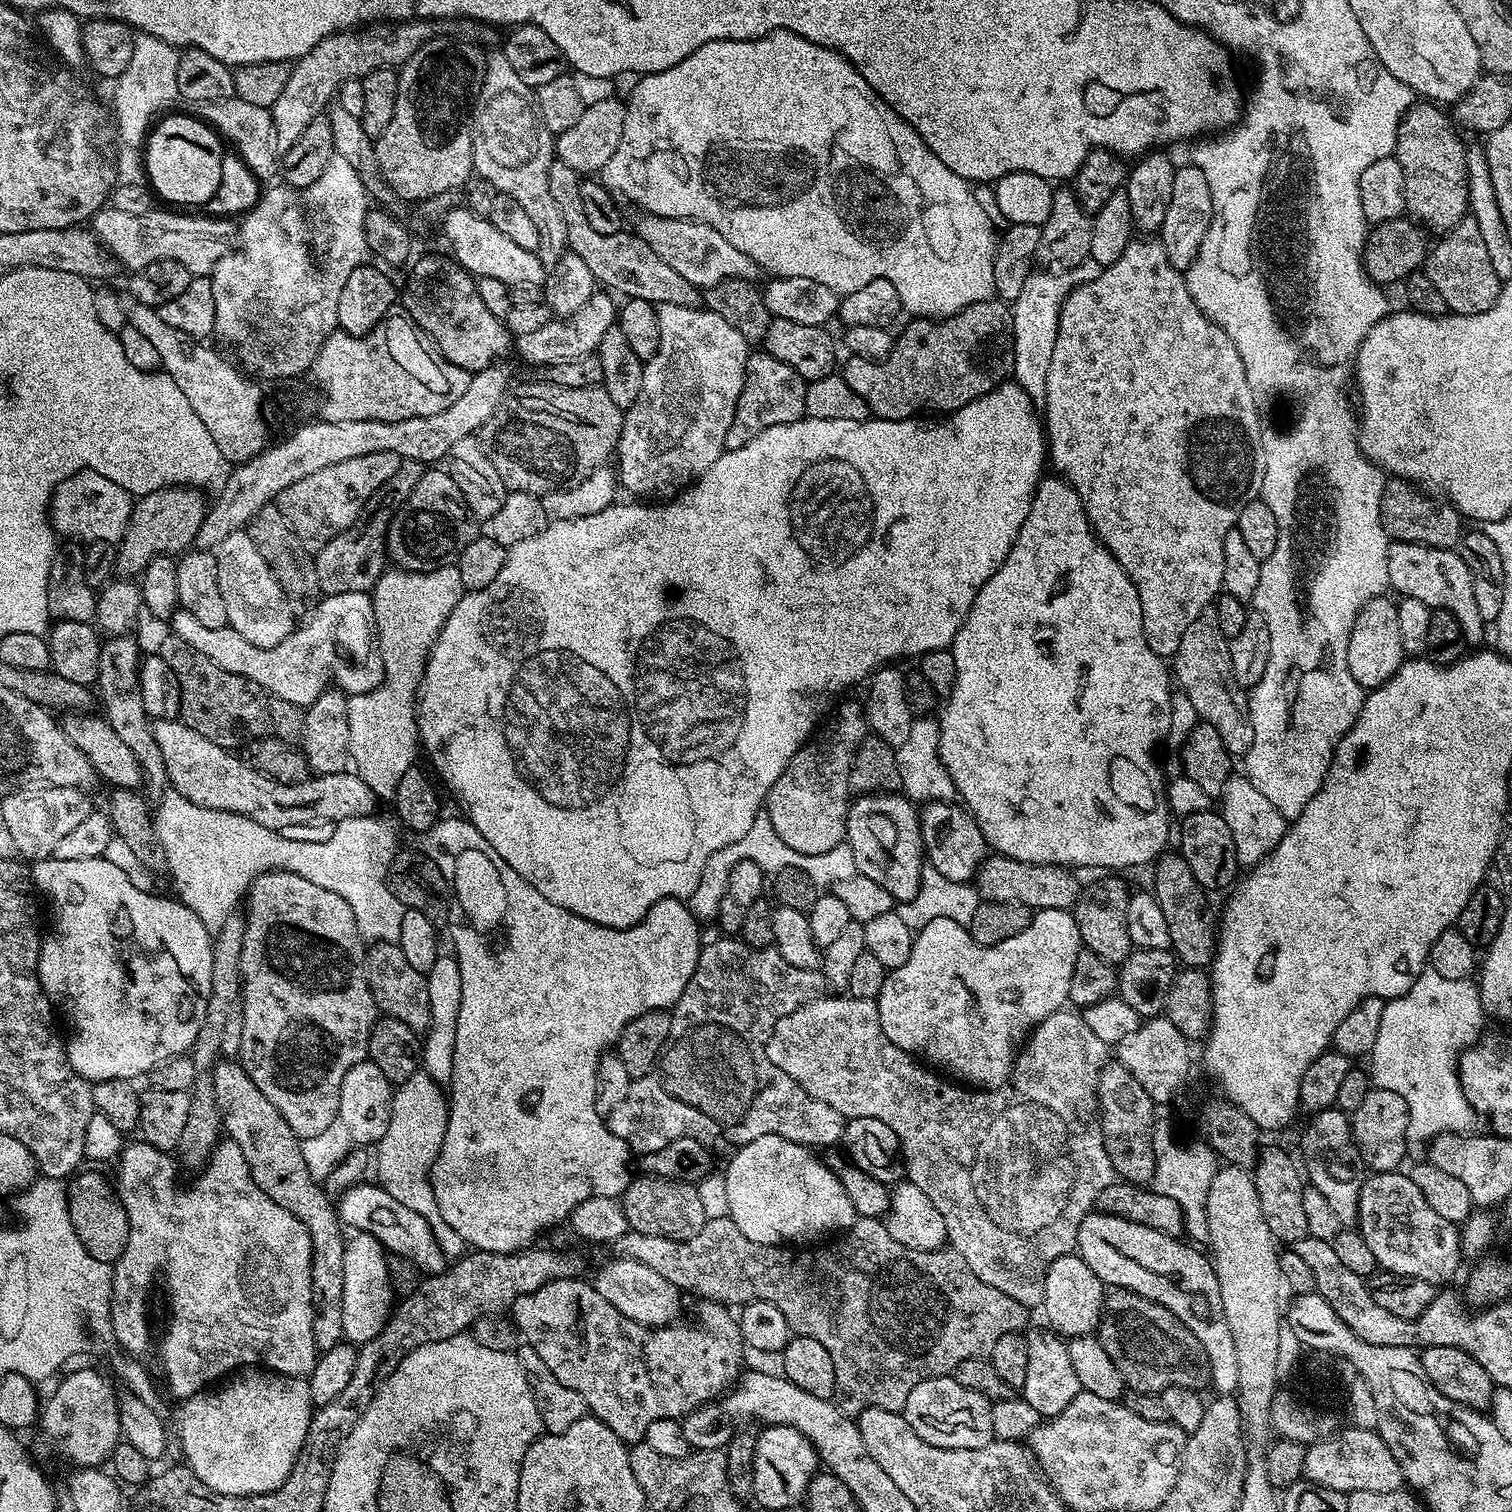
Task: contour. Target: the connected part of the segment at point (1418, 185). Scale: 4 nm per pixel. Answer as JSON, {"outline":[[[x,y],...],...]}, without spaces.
{"outline":[[[1432,102],[1413,103],[1398,126],[1394,155],[1402,166],[1404,207],[1411,219],[1436,234],[1447,232],[1469,215],[1466,144],[1459,135],[1449,113]]]}

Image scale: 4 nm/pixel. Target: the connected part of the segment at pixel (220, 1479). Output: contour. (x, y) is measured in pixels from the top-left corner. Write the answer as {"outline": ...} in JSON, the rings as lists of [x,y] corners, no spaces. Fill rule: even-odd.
{"outline":[[[245,1366],[231,1373],[220,1386],[217,1392],[195,1392],[181,1403],[184,1404],[180,1408],[183,1463],[192,1468],[194,1474],[198,1474],[198,1478],[210,1486],[210,1490],[218,1490],[218,1494],[253,1496],[278,1490],[278,1486],[286,1482],[302,1450],[302,1442],[306,1442],[306,1430],[310,1430],[314,1405],[307,1379],[303,1376],[287,1376],[263,1366]]]}

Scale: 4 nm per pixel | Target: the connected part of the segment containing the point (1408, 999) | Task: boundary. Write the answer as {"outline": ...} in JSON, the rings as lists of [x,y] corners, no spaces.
{"outline":[[[1431,966],[1406,994],[1387,1001],[1382,1010],[1378,1042],[1370,1053],[1370,1080],[1382,1090],[1402,1094],[1406,1109],[1409,1145],[1427,1145],[1435,1136],[1447,1132],[1471,1133],[1478,1113],[1470,1106],[1460,1085],[1460,1054],[1482,1035],[1486,1013],[1480,1001],[1480,989],[1471,979],[1445,978]]]}

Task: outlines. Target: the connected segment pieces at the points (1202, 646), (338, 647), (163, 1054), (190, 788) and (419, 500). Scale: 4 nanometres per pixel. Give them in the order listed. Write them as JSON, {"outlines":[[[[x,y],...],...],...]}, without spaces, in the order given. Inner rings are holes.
{"outlines":[[[[1209,610],[1194,618],[1194,622],[1186,626],[1186,634],[1182,634],[1182,643],[1174,657],[1174,680],[1179,691],[1190,698],[1199,719],[1218,730],[1228,755],[1243,758],[1250,750],[1250,742],[1254,742],[1254,726],[1248,713],[1249,693],[1240,687],[1232,673],[1228,642],[1222,630],[1218,630],[1215,611]]],[[[355,592],[324,596],[312,610],[308,620],[301,624],[299,621],[292,633],[282,638],[282,642],[278,642],[278,646],[273,648],[254,646],[254,642],[246,642],[246,638],[242,638],[238,630],[230,627],[202,626],[202,622],[198,622],[194,614],[183,610],[173,612],[170,632],[171,635],[182,638],[182,642],[194,646],[198,654],[206,654],[206,658],[222,666],[222,670],[230,670],[230,674],[238,674],[242,678],[250,678],[250,682],[278,700],[307,706],[314,702],[314,698],[318,698],[318,694],[333,685],[348,696],[374,690],[384,681],[384,663],[378,647],[371,595],[367,592]]],[[[103,856],[69,860],[41,858],[31,865],[30,875],[35,891],[49,896],[56,907],[56,932],[45,935],[40,941],[36,973],[48,999],[59,1007],[61,1004],[68,1008],[72,1037],[67,1037],[66,1051],[72,1069],[89,1082],[106,1079],[132,1082],[136,1080],[135,1076],[143,1077],[151,1072],[158,1062],[185,1055],[204,1024],[208,1000],[212,996],[214,973],[209,925],[198,922],[198,916],[171,895],[155,896],[155,891],[138,890],[118,866]],[[100,900],[110,904],[108,924],[106,920],[98,920],[100,914],[96,910],[92,912],[92,902],[96,904]],[[178,914],[184,914],[184,930],[174,922]],[[160,940],[168,950],[164,968],[158,968]]],[[[161,717],[151,727],[173,791],[182,794],[195,805],[240,813],[252,819],[256,798],[256,770],[233,751],[210,742],[179,719]]],[[[426,470],[410,490],[410,498],[394,514],[394,518],[388,527],[388,555],[387,559],[392,560],[397,569],[405,572],[429,572],[435,568],[446,568],[455,565],[460,559],[462,550],[470,546],[470,542],[478,535],[477,521],[471,512],[468,511],[466,502],[462,498],[462,490],[454,486],[454,478],[446,470],[432,472],[436,470]]]]}

